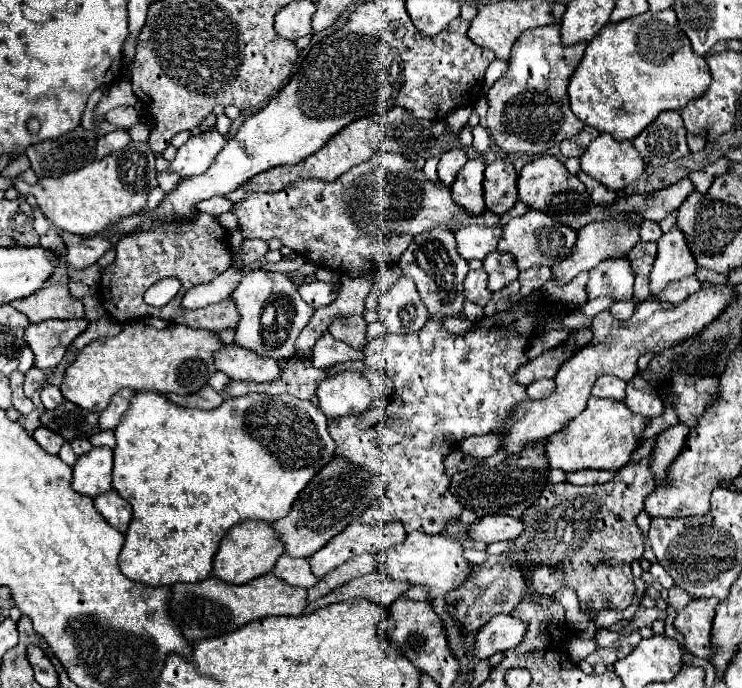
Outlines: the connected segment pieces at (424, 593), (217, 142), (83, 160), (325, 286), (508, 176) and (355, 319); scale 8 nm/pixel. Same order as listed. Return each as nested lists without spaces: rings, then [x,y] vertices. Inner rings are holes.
[[[413,585],[402,595],[402,597],[415,601],[426,601],[428,595],[429,592],[427,587]]]
[[[216,129],[208,131],[208,133],[192,135],[178,149],[178,153],[176,153],[176,157],[172,161],[166,161],[162,156],[156,157],[156,169],[158,171],[172,169],[180,177],[200,175],[200,173],[204,173],[212,165],[214,157],[224,147],[224,143],[226,143],[226,139]]]
[[[76,127],[56,139],[30,145],[26,155],[40,179],[62,177],[96,159],[96,139],[94,131]]]
[[[314,281],[310,285],[300,287],[302,299],[316,309],[334,303],[338,297],[338,291],[340,291],[340,283],[324,283],[324,281]]]
[[[496,159],[486,165],[482,185],[484,185],[484,201],[490,211],[504,215],[514,207],[518,199],[516,179],[518,173],[514,171],[508,159]]]
[[[362,315],[334,319],[328,327],[328,333],[354,349],[362,349],[366,345],[366,321],[362,319]]]

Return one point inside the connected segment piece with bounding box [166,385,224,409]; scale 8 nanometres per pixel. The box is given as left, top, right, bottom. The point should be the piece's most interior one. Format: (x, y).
(207, 398)

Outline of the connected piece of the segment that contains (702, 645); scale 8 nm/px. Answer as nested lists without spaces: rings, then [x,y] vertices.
[[[716,597],[710,599],[694,599],[688,603],[686,609],[678,611],[674,619],[676,631],[684,635],[684,651],[690,655],[696,655],[700,659],[710,661],[712,659],[712,619],[714,609],[718,605]]]

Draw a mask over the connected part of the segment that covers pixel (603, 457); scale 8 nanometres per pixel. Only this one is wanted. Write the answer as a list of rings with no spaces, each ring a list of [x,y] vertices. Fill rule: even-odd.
[[[590,397],[586,409],[576,419],[572,419],[562,431],[558,431],[556,435],[552,435],[548,439],[548,443],[546,443],[546,457],[550,461],[550,467],[562,469],[564,473],[580,471],[580,469],[608,469],[608,471],[616,471],[616,469],[624,467],[630,461],[630,455],[638,449],[642,433],[644,433],[648,421],[650,419],[628,411],[628,405],[624,401]]]

